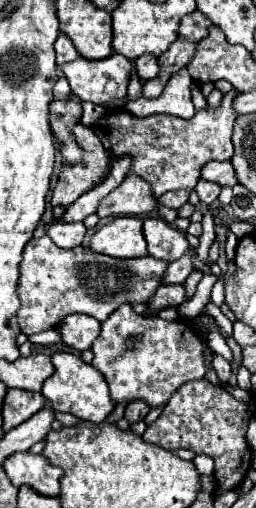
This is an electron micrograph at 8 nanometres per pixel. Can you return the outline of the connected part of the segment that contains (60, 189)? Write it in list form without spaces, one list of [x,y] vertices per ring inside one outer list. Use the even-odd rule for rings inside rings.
[[[77,124],[73,128],[73,134],[79,138],[79,142],[83,146],[85,158],[83,158],[81,166],[71,166],[69,170],[61,170],[59,184],[55,186],[55,192],[51,198],[53,206],[73,204],[81,194],[85,194],[85,192],[93,190],[97,184],[101,184],[101,180],[105,178],[105,172],[109,170],[111,158],[105,152],[97,134],[85,124]]]

